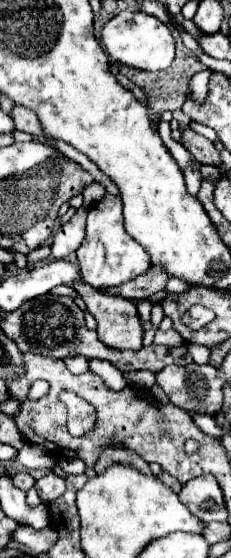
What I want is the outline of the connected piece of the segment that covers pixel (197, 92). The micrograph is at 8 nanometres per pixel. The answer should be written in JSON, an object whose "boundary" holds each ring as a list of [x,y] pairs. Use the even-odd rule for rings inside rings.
{"boundary":[[[206,68],[206,70],[198,72],[198,74],[190,80],[190,88],[192,88],[192,98],[194,98],[194,100],[204,102],[206,92],[208,92],[208,78],[210,78],[210,74],[212,74],[212,72],[208,72],[208,68]]]}

